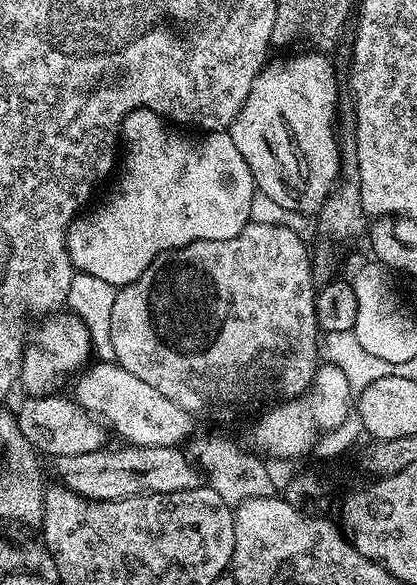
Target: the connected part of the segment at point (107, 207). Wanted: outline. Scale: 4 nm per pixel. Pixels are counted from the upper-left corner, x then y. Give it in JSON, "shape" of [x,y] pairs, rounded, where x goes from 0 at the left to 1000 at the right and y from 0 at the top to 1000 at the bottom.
{"shape":[[[367,185],[319,188],[307,191],[302,202],[293,203],[288,236],[295,244],[312,244],[305,246],[302,256],[297,250],[302,279],[293,284],[293,306],[283,311],[283,325],[269,326],[228,359],[209,357],[204,364],[180,373],[177,381],[168,385],[165,393],[158,397],[163,438],[173,444],[180,463],[197,463],[213,472],[230,472],[233,477],[249,479],[257,485],[290,492],[317,485],[317,479],[333,475],[345,465],[345,458],[355,458],[355,451],[365,451],[365,444],[374,444],[374,438],[384,438],[405,427],[429,427],[436,421],[480,410],[556,410],[556,403],[573,400],[600,381],[600,357],[614,330],[609,303],[585,274],[585,267],[576,267],[576,253],[566,253],[566,246],[549,226],[494,226],[475,232],[484,236],[453,236],[451,231],[434,229],[434,226],[446,227],[403,212],[400,203],[391,197],[374,193]]]}

